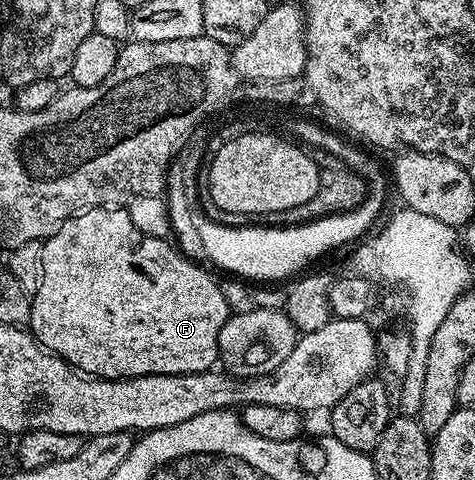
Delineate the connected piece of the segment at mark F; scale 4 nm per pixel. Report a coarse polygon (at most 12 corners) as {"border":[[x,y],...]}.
{"border":[[121,206],[43,243],[28,327],[86,376],[218,363],[218,281]]}

